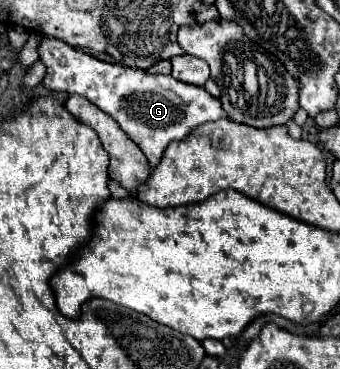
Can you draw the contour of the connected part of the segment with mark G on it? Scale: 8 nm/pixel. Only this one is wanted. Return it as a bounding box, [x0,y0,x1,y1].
[38,34,226,168]

